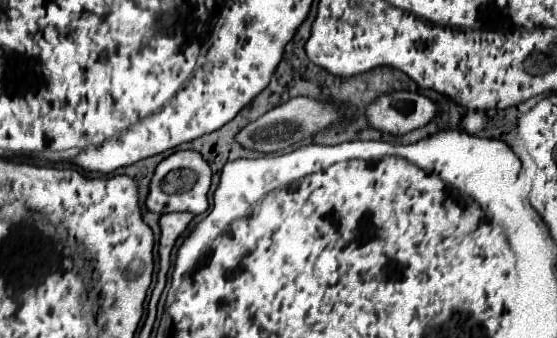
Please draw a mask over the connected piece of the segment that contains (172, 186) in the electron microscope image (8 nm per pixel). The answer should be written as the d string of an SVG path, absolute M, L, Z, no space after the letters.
M179 150L167 156L155 170L151 178L151 192L147 198L147 208L151 212L191 212L203 214L209 210L209 190L211 190L213 170L209 162L195 150Z

